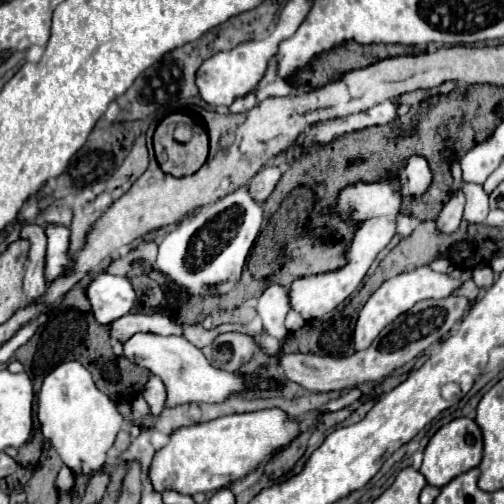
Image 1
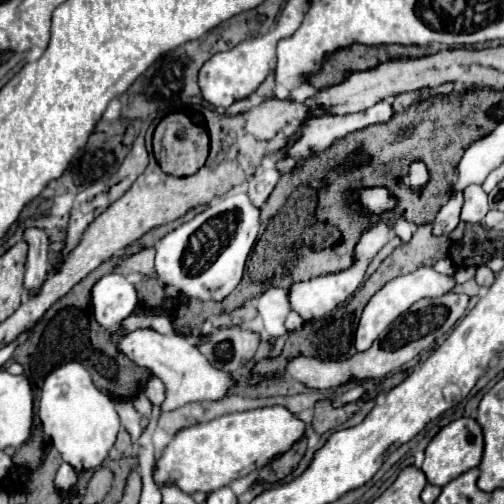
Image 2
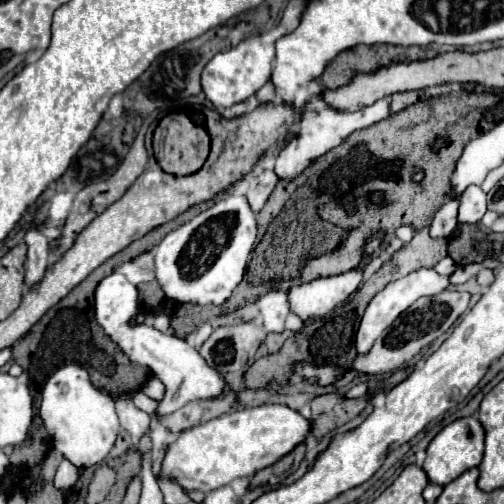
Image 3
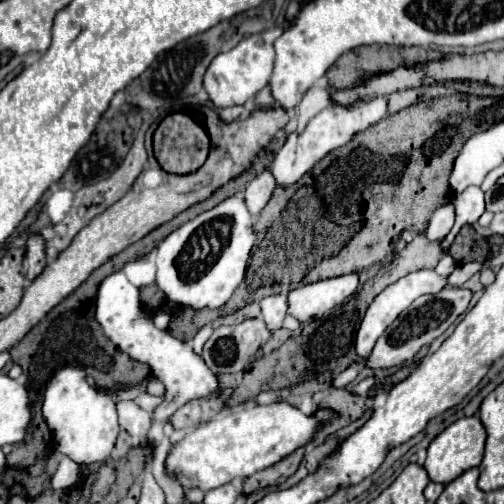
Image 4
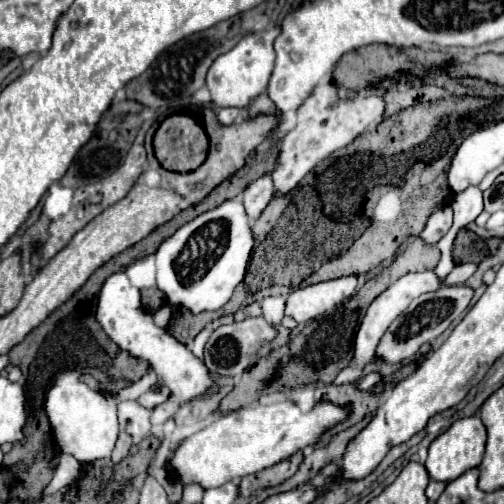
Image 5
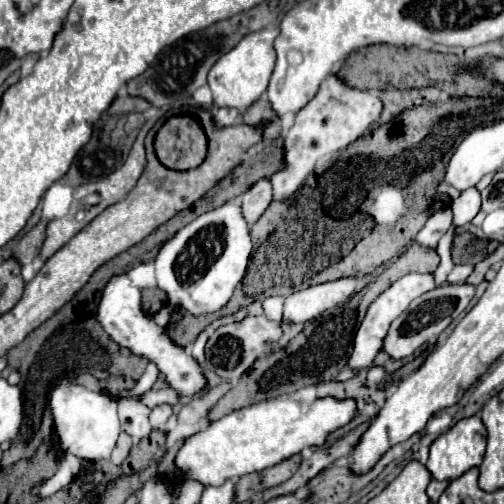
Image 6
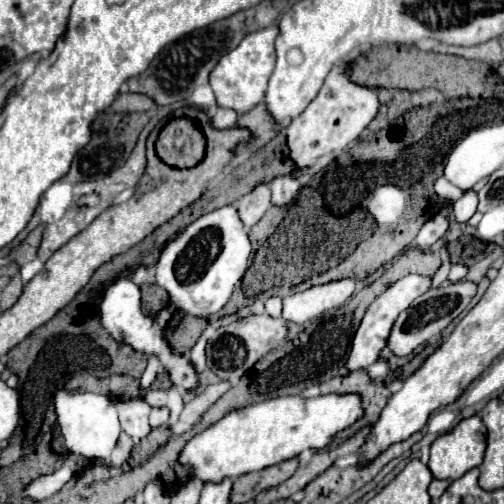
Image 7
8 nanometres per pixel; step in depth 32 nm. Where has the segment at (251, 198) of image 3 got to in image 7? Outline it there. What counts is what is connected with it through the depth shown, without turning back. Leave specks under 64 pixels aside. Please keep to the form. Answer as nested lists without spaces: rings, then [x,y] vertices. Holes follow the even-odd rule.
[[[264,182],[258,184],[252,192],[244,194],[238,200],[238,212],[240,212],[240,218],[244,220],[246,230],[250,230],[266,214],[266,210],[270,206],[272,206],[272,202],[270,202],[270,186],[264,184]]]

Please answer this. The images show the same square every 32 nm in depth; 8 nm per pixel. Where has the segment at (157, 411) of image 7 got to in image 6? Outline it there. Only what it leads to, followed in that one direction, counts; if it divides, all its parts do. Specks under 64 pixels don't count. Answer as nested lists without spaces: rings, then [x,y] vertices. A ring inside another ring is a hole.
[[[162,404],[162,406],[156,406],[150,414],[150,424],[153,429],[160,429],[166,423],[166,420],[172,416],[172,406],[170,404]]]

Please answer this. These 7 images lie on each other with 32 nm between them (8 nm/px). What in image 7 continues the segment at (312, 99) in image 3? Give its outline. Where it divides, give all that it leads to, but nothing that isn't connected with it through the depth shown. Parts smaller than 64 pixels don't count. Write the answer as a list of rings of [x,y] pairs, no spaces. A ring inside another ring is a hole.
[[[344,62],[326,76],[316,98],[298,118],[292,120],[290,128],[286,130],[286,144],[294,170],[290,174],[276,176],[270,182],[272,204],[284,206],[292,202],[304,182],[309,182],[314,174],[324,172],[328,164],[336,158],[336,154],[342,152],[350,142],[354,142],[362,134],[362,130],[376,118],[380,110],[378,94],[370,92],[368,88],[356,88],[356,84],[348,84],[348,76],[344,76],[340,68],[344,68]]]

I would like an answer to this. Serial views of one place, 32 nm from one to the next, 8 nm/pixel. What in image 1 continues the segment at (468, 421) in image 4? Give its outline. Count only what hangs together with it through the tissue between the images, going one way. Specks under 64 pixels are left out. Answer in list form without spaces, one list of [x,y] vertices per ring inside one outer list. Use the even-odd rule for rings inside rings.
[[[456,418],[448,424],[444,424],[428,442],[424,450],[424,460],[422,460],[422,476],[430,486],[442,488],[448,484],[452,478],[456,478],[462,472],[468,472],[470,468],[476,468],[482,460],[482,432],[478,424],[470,418]]]

